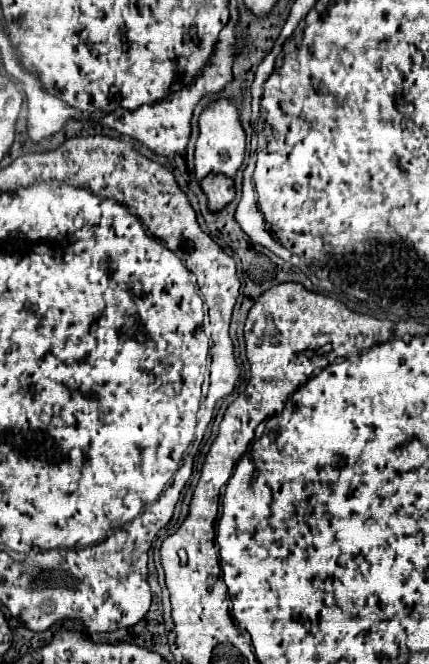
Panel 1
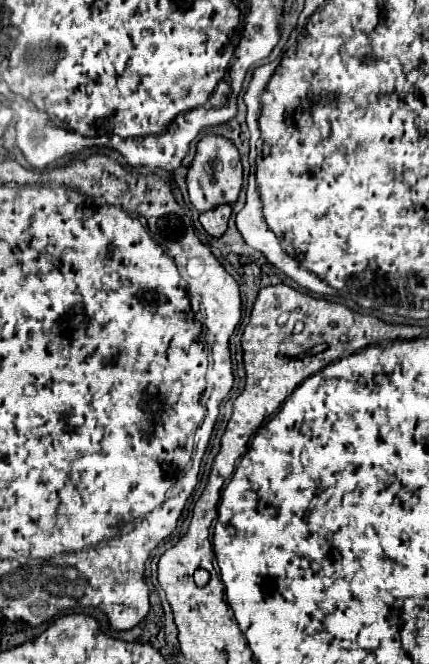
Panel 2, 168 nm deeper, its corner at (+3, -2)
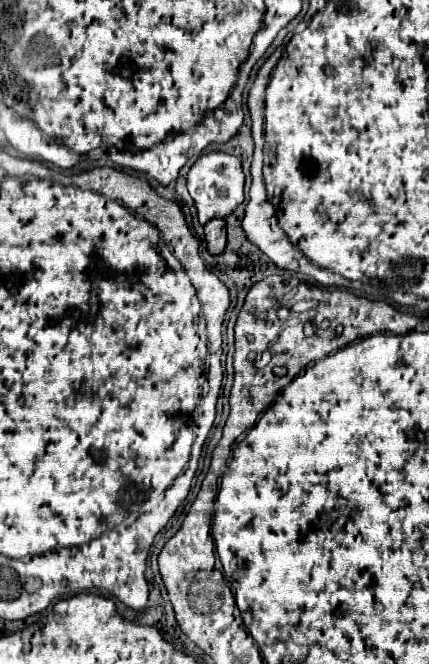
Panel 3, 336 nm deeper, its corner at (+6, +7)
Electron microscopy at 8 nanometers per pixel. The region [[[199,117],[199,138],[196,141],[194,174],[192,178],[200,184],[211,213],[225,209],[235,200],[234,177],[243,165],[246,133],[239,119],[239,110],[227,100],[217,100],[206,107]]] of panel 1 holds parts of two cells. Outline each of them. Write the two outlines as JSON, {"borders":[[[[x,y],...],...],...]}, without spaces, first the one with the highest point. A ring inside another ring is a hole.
{"borders":[[[[217,100],[206,107],[199,117],[199,138],[196,141],[194,156],[194,174],[192,178],[198,184],[208,175],[224,175],[234,179],[243,165],[246,147],[246,133],[239,119],[239,110],[227,100]]],[[[208,175],[200,183],[206,196],[206,204],[211,213],[225,209],[235,200],[234,181],[224,175]]]]}

